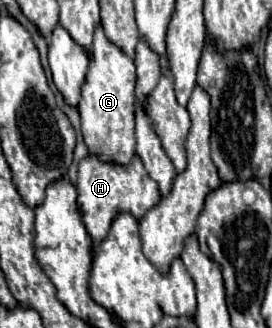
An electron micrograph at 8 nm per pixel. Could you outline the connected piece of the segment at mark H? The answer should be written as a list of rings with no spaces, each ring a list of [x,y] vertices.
[[[94,155],[82,159],[78,167],[76,191],[78,191],[78,209],[94,245],[102,243],[102,239],[110,231],[110,223],[116,219],[118,213],[132,213],[134,217],[142,219],[142,215],[146,215],[150,207],[156,207],[160,199],[158,185],[146,173],[140,157],[134,157],[132,163],[126,167],[104,163]]]

